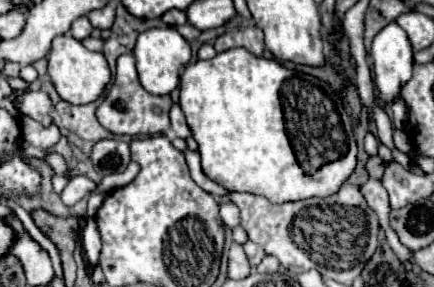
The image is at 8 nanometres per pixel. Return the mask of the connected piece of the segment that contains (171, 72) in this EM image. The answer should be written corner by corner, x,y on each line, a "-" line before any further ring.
154,27
138,35
132,55
136,59
136,71
142,87
152,95
168,95
178,87
180,71
184,65
188,65
192,51
186,39
174,27

